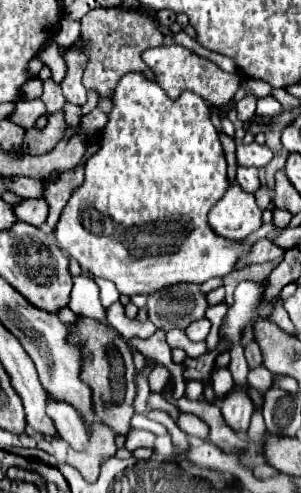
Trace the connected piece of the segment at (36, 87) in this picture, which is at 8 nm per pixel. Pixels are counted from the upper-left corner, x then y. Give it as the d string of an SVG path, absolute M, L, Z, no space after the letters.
M36 78L36 80L30 80L28 84L24 84L24 92L22 92L22 98L26 100L32 100L32 98L38 98L42 94L42 80Z

